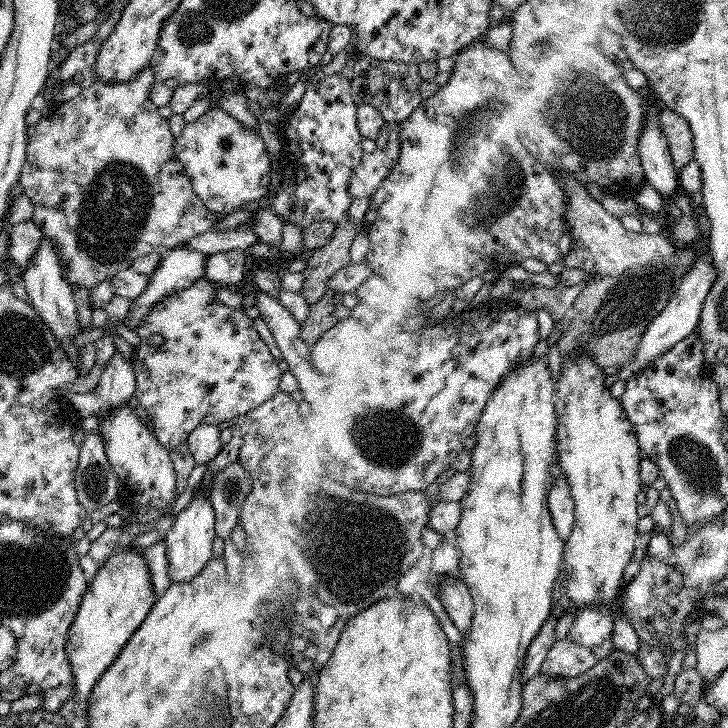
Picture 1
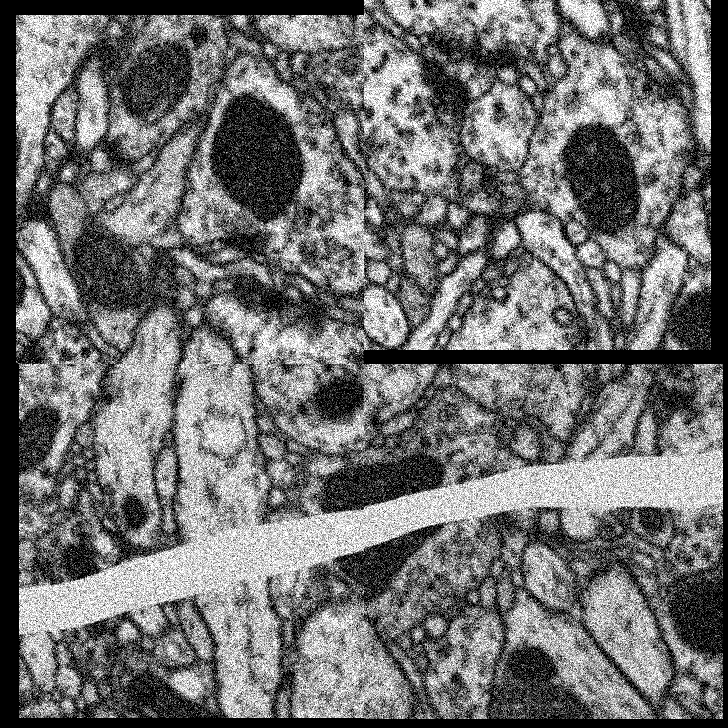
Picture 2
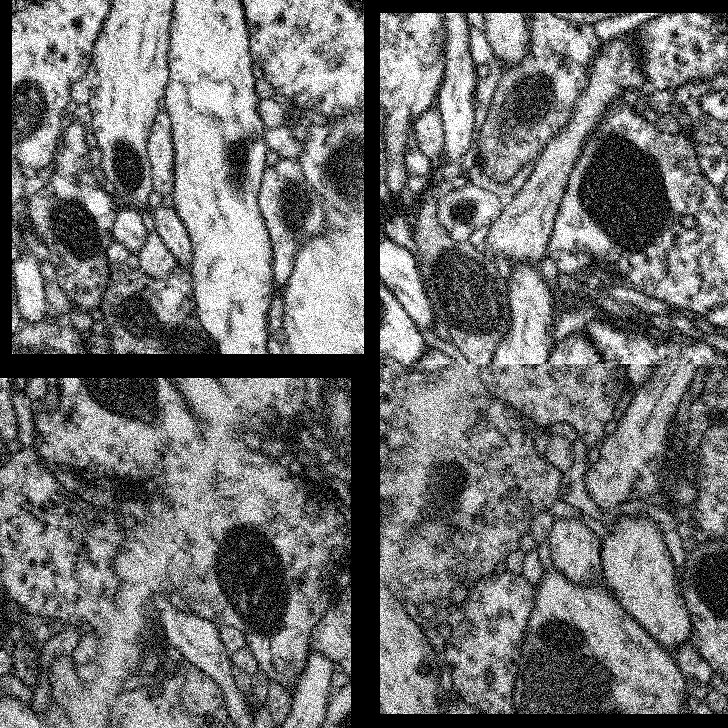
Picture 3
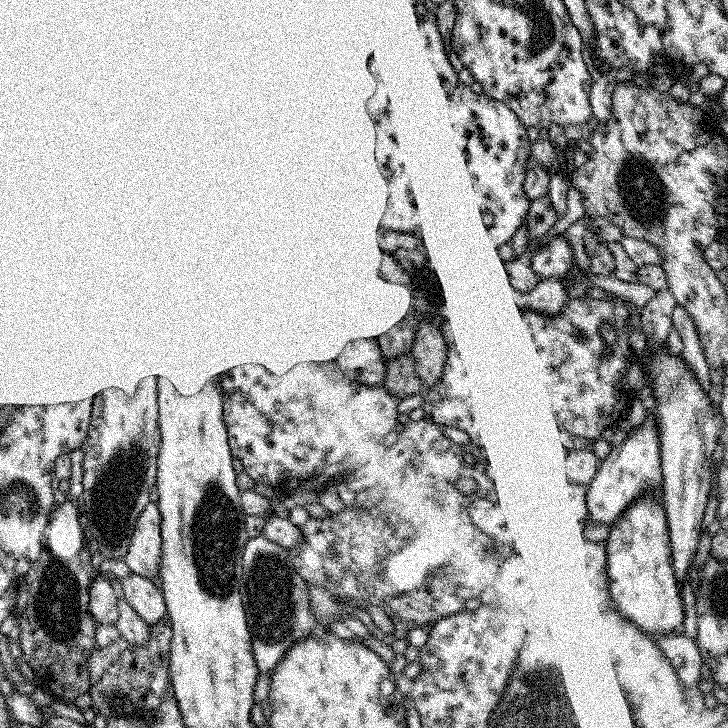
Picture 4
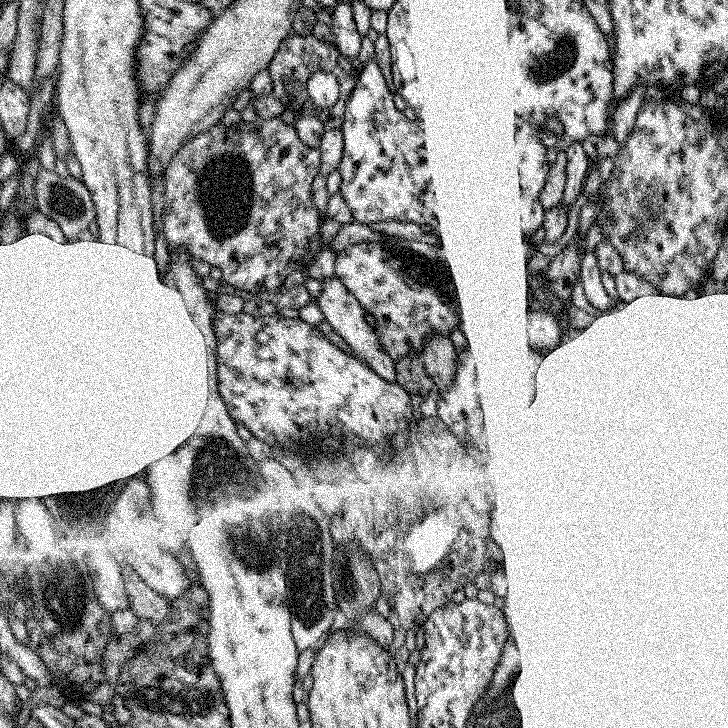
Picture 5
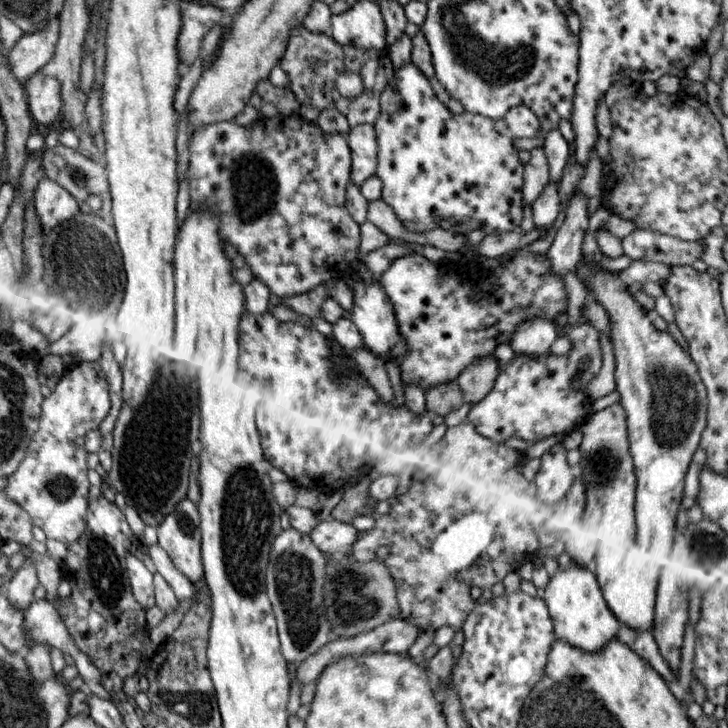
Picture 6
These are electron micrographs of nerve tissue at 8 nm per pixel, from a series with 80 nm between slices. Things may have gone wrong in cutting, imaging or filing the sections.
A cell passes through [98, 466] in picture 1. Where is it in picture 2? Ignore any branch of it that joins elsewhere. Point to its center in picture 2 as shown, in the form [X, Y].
[651, 518]

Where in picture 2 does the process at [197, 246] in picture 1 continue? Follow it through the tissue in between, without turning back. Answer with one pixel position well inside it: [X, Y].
[411, 118]

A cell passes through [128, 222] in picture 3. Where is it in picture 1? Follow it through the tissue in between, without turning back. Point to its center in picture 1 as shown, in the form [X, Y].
[593, 626]

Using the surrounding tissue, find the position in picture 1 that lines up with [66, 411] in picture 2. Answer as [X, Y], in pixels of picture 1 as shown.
[664, 446]

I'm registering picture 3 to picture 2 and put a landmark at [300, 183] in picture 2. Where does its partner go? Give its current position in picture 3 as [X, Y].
[665, 215]

